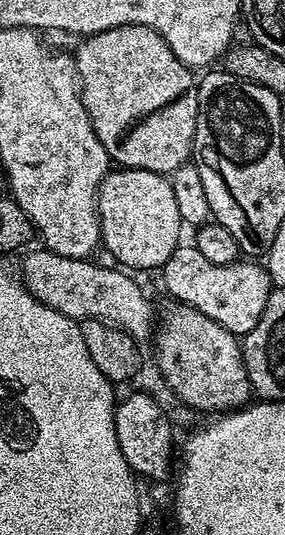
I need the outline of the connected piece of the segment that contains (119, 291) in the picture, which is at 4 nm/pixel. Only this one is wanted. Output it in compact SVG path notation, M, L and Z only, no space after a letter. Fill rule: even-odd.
M37 247L33 253L23 254L19 276L24 286L42 303L62 315L80 323L85 319L104 321L126 331L137 342L151 338L154 333L154 313L146 294L140 290L131 272L120 267L95 265L92 259L74 259ZM112 268L112 269L111 269ZM24 276L24 277L23 277Z

